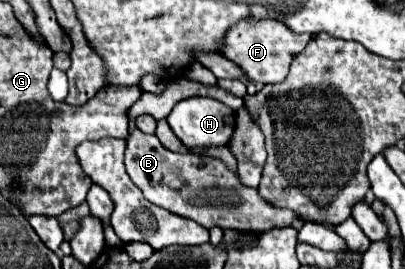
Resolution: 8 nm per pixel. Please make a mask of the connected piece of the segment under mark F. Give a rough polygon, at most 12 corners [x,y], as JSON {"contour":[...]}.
{"contour":[[242,19],[220,55],[252,83],[278,83],[308,45],[282,21]]}

